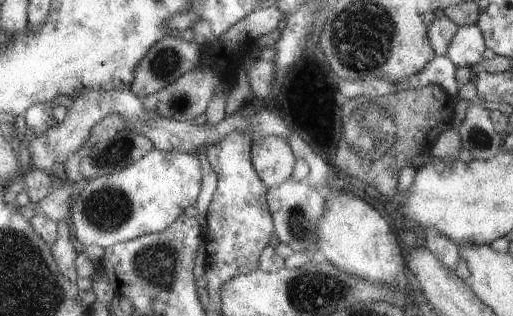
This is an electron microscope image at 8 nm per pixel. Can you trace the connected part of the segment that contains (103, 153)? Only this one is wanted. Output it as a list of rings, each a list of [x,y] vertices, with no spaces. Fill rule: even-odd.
[[[123,128],[108,142],[91,148],[88,155],[80,161],[79,175],[82,181],[111,175],[128,168],[152,149],[154,143],[150,138],[130,128]]]

